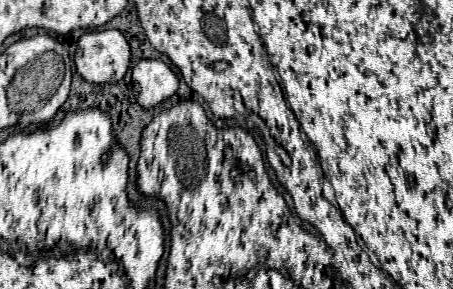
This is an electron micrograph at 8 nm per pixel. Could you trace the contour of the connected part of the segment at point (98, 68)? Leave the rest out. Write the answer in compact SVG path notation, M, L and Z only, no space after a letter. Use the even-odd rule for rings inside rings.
M86 32L74 54L76 72L92 84L120 82L130 66L130 46L122 32Z

